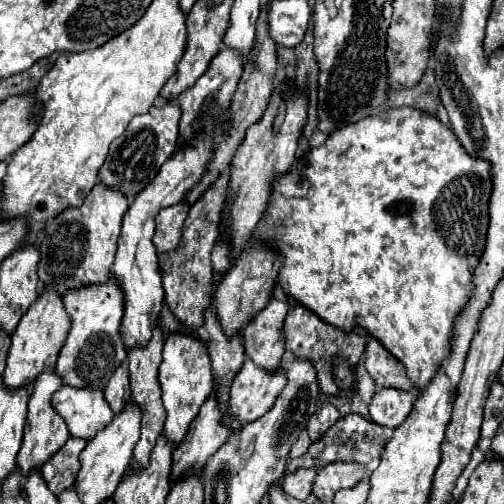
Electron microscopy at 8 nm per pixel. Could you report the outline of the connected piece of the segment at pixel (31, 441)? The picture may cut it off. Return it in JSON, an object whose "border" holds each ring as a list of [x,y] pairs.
{"border":[[[48,369],[46,373],[42,373],[42,377],[38,377],[38,381],[34,383],[30,401],[28,401],[28,419],[26,419],[26,427],[24,427],[24,439],[22,439],[22,447],[18,453],[18,467],[22,471],[22,475],[34,471],[34,469],[42,469],[42,465],[68,441],[70,433],[66,423],[62,421],[62,417],[50,407],[50,395],[62,385],[60,377],[54,373],[54,369]]]}

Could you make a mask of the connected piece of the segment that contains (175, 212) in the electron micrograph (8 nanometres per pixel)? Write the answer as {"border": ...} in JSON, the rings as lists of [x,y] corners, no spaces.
{"border":[[[186,201],[182,205],[174,205],[174,207],[166,207],[156,215],[156,231],[152,237],[152,243],[156,247],[158,253],[168,253],[174,251],[178,247],[180,235],[182,235],[182,223],[186,219],[190,205],[186,205]]]}

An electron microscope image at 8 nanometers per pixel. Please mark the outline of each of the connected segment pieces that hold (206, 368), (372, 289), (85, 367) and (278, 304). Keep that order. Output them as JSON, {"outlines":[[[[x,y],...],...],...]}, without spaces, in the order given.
{"outlines":[[[[168,335],[164,349],[162,349],[158,381],[162,387],[164,409],[168,413],[166,423],[164,423],[164,437],[172,445],[178,445],[184,439],[184,435],[188,433],[188,427],[190,427],[192,419],[198,415],[202,403],[208,399],[210,391],[214,389],[210,357],[208,357],[204,343],[190,335]]],[[[412,107],[388,109],[374,117],[356,121],[354,125],[336,129],[336,133],[330,133],[320,147],[312,147],[304,155],[304,159],[298,159],[298,163],[290,167],[290,173],[286,173],[286,177],[278,177],[278,181],[274,181],[274,193],[270,195],[268,209],[262,221],[258,221],[258,225],[254,227],[250,241],[264,243],[266,247],[272,247],[278,255],[282,255],[284,263],[278,273],[276,285],[284,291],[286,297],[292,297],[296,303],[316,313],[322,321],[342,331],[352,331],[354,327],[366,329],[374,339],[382,343],[382,347],[390,355],[394,355],[406,367],[406,373],[412,379],[414,387],[424,389],[434,377],[442,357],[450,353],[454,317],[472,295],[472,289],[474,289],[472,269],[478,265],[480,255],[486,247],[490,191],[492,191],[490,163],[486,163],[484,159],[470,157],[458,143],[456,135],[448,127],[444,127],[436,117],[422,113],[418,109],[412,109]]],[[[114,279],[104,285],[88,285],[70,291],[64,297],[64,309],[70,317],[70,331],[56,361],[56,373],[70,387],[104,389],[118,365],[126,363],[126,349],[120,339],[120,323],[124,313],[124,297]]],[[[270,299],[262,313],[244,329],[244,353],[264,371],[276,371],[282,363],[284,347],[284,317],[288,303]]]]}

